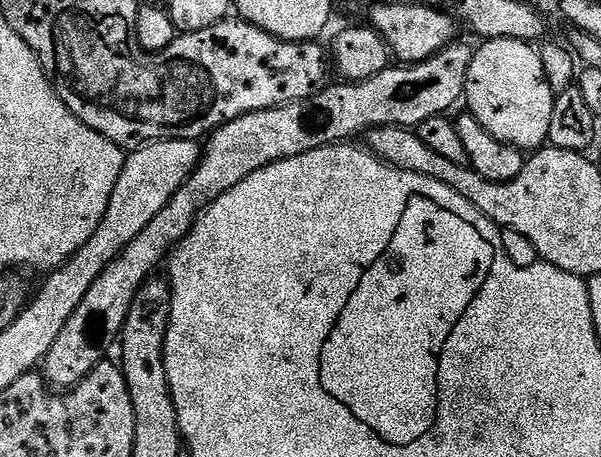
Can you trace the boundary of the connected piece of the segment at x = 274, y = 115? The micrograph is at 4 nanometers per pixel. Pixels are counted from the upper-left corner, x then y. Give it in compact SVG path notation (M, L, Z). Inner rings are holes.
M462 42L448 44L421 63L388 66L368 80L355 83L336 82L332 88L320 88L308 100L294 100L292 104L250 112L215 129L206 141L208 144L203 148L198 166L181 190L173 194L165 210L161 210L161 214L101 270L93 286L89 286L89 294L81 298L81 306L73 310L73 318L65 322L65 330L57 334L57 342L49 346L49 354L41 365L43 379L52 389L70 390L86 380L98 364L104 363L106 356L103 355L114 340L116 343L120 339L133 298L137 298L144 282L152 279L154 272L151 271L170 257L191 232L203 209L221 198L221 194L233 190L237 182L245 182L249 174L257 174L257 170L282 160L309 154L309 150L341 144L381 126L417 128L428 118L448 113L466 93L471 54L470 46Z

